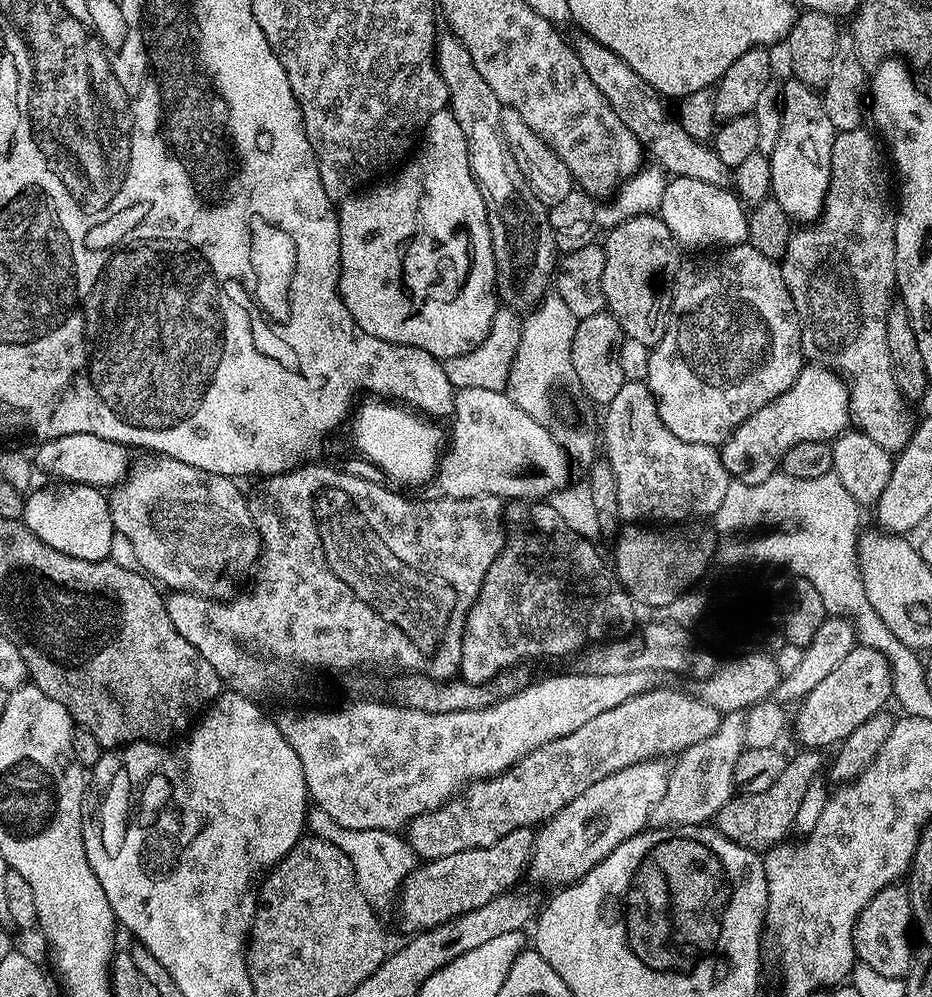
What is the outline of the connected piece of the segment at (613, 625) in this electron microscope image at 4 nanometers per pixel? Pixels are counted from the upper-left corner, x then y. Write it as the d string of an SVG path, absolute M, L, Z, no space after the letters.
M512 502L504 509L504 522L506 525L506 535L504 538L504 549L494 558L490 570L480 587L478 598L472 603L471 610L464 620L464 637L462 638L462 662L458 673L459 679L468 684L486 684L493 678L501 675L511 666L515 660L540 660L543 656L568 656L571 652L579 653L589 646L595 646L601 642L618 640L622 636L629 635L633 631L632 623L636 620L636 608L633 597L627 588L614 578L613 569L606 561L600 557L597 545L591 540L582 538L562 522L558 510L550 502Z

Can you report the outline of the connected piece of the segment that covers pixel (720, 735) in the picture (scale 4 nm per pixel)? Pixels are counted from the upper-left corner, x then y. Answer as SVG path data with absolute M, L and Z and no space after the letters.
M729 712L721 719L718 730L710 734L710 738L702 738L702 742L679 753L668 779L666 794L662 794L662 802L658 802L652 812L652 820L660 826L708 824L737 791L734 766L745 747L745 717L739 712Z

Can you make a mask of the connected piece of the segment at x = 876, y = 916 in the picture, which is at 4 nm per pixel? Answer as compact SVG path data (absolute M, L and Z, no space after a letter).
M897 882L890 887L884 888L858 914L856 925L854 926L854 950L859 963L872 967L877 974L886 974L886 978L903 978L910 970L910 958L914 947L914 921L912 918L912 899L908 893L907 887L903 883Z

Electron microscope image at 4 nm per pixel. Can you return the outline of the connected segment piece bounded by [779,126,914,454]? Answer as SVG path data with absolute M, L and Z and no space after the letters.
M861 126L837 132L830 158L830 186L826 190L824 209L816 221L793 231L784 259L779 261L779 265L786 288L790 290L790 298L794 298L794 310L800 319L800 345L805 361L829 368L843 378L848 385L851 423L862 434L866 434L866 438L878 442L882 450L899 454L910 442L914 419L912 420L912 412L908 409L911 407L892 383L890 346L886 346L886 318L897 291L897 209L894 207L893 193L892 196L888 193L888 176L884 173L885 153L877 137L866 129L867 127Z

